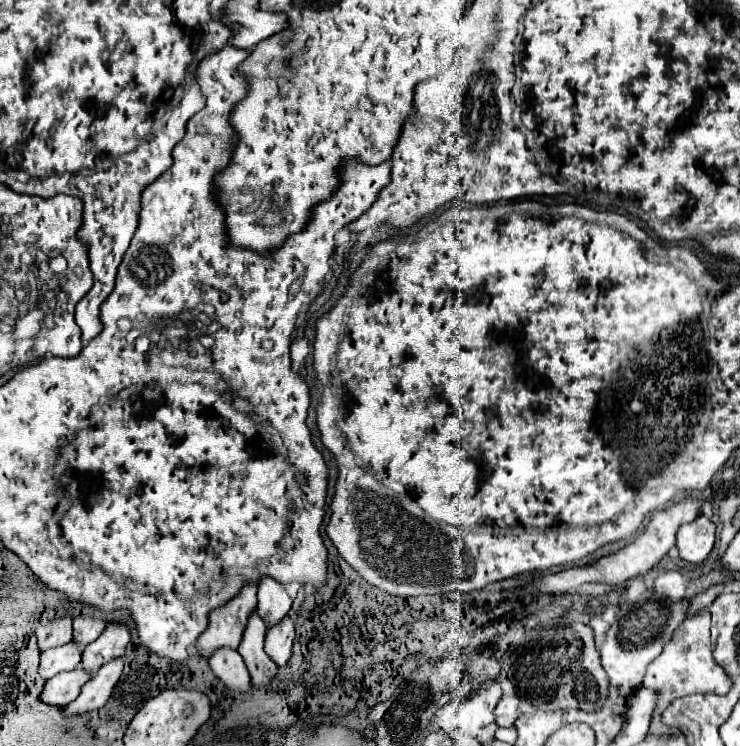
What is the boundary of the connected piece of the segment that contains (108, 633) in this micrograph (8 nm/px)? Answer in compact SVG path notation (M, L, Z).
M108 624L102 636L84 648L80 666L90 676L94 676L106 662L122 656L128 642L130 642L130 630L126 624Z

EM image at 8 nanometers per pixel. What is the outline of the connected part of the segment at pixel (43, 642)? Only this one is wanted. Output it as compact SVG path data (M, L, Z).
M64 616L60 620L54 620L50 624L42 624L36 628L36 638L38 638L38 648L50 650L56 646L62 646L64 642L72 640L72 618Z

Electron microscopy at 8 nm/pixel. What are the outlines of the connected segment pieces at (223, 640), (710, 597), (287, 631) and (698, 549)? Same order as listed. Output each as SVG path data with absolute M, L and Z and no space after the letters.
M244 586L242 592L226 606L212 610L206 632L198 638L196 650L204 660L210 660L214 650L232 648L236 650L250 614L256 610L256 586Z
M717 584L696 595L691 601L685 620L692 618L705 609L708 609L717 596L723 592L723 589L724 584Z
M284 618L278 626L268 630L268 634L266 634L266 654L274 660L276 666L288 664L288 658L292 656L292 652L290 652L292 640L294 640L294 624L292 624L290 618Z
M698 516L694 522L682 526L676 538L680 556L686 562L702 564L714 548L714 532L716 532L716 526L706 516Z

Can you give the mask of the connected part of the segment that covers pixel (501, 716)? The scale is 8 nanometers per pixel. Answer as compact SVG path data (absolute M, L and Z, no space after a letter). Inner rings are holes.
M506 696L506 698L502 698L502 700L498 702L494 714L496 714L498 726L502 726L502 728L512 728L514 722L516 722L516 718L518 718L518 714L520 714L520 712L518 712L518 698L516 698L516 696Z

